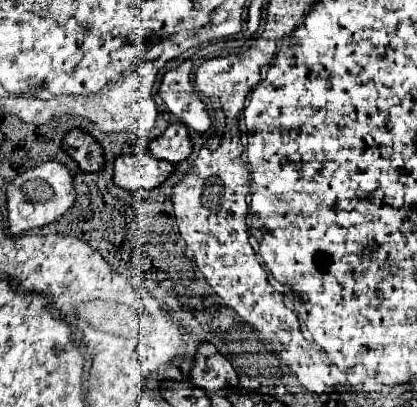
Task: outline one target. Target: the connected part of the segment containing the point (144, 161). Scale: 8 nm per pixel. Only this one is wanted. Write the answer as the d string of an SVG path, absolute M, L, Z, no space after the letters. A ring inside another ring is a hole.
M131 154L119 156L115 160L115 184L127 190L151 190L161 186L175 166L165 160L157 160L151 154Z

